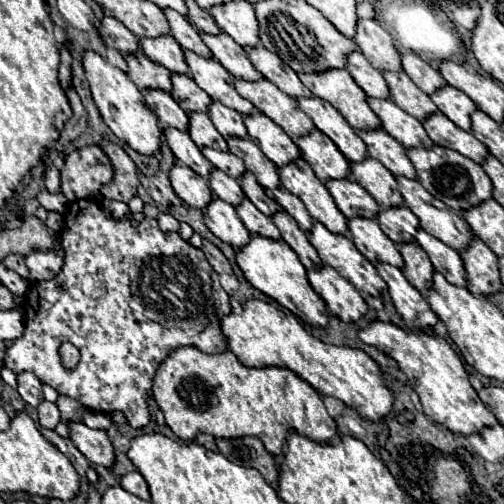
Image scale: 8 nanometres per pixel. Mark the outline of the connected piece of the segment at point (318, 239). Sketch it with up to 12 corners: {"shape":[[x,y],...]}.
{"shape":[[314,223],[308,237],[322,263],[360,293],[386,283],[350,239]]}

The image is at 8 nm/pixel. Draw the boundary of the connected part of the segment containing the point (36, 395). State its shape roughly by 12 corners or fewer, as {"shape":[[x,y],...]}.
{"shape":[[30,371],[18,375],[18,393],[32,407],[44,399]]}

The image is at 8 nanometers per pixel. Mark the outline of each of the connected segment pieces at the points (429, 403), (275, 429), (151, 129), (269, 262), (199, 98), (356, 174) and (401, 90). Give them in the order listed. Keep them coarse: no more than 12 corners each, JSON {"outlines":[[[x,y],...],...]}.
{"outlines":[[[374,321],[360,339],[398,363],[452,433],[498,425],[442,337]],[[176,349],[152,397],[182,441],[252,435],[280,455],[292,431],[336,421],[290,369],[230,349]],[[84,53],[92,99],[134,151],[160,151],[158,117],[132,79]],[[260,235],[238,251],[246,279],[310,327],[328,323],[298,255]],[[172,75],[172,97],[186,111],[208,113],[212,99],[188,75]],[[368,157],[352,163],[352,179],[382,209],[400,207],[396,177]],[[386,71],[390,99],[424,121],[438,111],[404,71]]]}

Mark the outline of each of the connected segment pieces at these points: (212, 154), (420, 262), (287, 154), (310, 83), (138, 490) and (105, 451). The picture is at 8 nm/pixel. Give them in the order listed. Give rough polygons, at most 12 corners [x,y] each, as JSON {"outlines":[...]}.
{"outlines":[[[202,149],[204,157],[234,179],[246,171],[234,153]],[[400,243],[406,279],[420,293],[432,287],[428,255],[416,243]],[[264,113],[244,117],[250,139],[284,167],[300,157],[296,143]],[[346,69],[302,73],[300,81],[334,105],[350,127],[380,129],[366,93]],[[138,471],[126,473],[120,485],[150,501],[148,483]],[[70,423],[70,439],[80,453],[104,467],[114,465],[106,431]]]}

